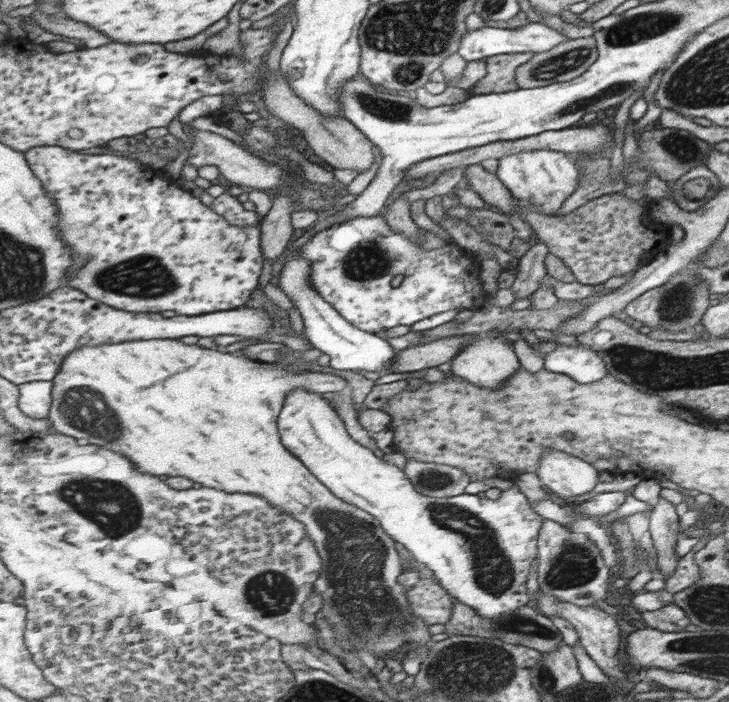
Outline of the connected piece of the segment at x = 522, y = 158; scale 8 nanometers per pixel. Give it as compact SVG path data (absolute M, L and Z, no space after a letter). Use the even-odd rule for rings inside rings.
M550 149L518 151L500 157L497 177L508 187L514 199L526 199L532 205L541 206L545 215L557 214L563 202L578 187L580 170L571 154Z

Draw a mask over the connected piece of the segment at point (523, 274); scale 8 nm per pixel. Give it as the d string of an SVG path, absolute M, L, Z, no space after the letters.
M538 240L520 258L519 271L510 288L516 300L527 298L540 287L540 280L547 274L544 258L548 253L548 246Z

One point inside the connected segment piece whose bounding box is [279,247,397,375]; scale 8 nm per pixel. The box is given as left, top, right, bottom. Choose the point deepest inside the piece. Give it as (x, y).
(351, 349)

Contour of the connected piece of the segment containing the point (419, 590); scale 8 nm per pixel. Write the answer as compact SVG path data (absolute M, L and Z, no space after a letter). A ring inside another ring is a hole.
M422 578L405 592L411 614L428 624L444 624L452 616L454 601L436 578Z

